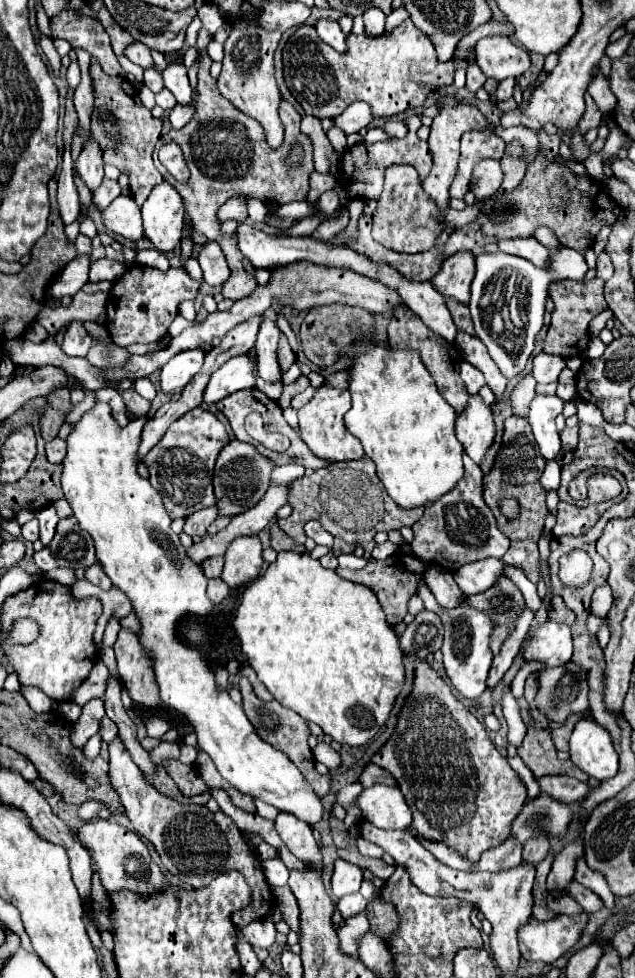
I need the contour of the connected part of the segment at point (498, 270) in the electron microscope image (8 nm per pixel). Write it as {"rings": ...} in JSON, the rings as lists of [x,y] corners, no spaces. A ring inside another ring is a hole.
{"rings":[[[559,244],[557,249],[549,249],[550,258],[547,268],[535,268],[525,258],[507,256],[503,252],[497,254],[479,254],[475,256],[475,278],[471,284],[471,318],[475,326],[475,334],[487,346],[491,358],[499,366],[505,378],[513,378],[523,372],[531,352],[535,338],[543,326],[545,300],[549,296],[549,286],[559,280],[583,280],[587,274],[587,262],[577,250],[569,250]]]}

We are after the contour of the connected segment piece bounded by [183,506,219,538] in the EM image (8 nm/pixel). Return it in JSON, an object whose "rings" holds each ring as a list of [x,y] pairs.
{"rings":[[[209,506],[209,508],[203,508],[203,510],[187,516],[183,532],[187,532],[189,536],[201,536],[203,538],[207,534],[209,524],[217,518],[217,514],[219,514],[219,508],[217,506]]]}

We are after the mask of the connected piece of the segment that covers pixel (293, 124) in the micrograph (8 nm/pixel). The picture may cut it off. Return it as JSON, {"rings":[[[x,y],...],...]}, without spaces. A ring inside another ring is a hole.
{"rings":[[[203,50],[199,54],[199,72],[197,72],[199,100],[197,100],[195,116],[185,128],[171,130],[161,136],[161,140],[157,142],[153,160],[155,160],[157,170],[163,174],[163,178],[181,194],[185,202],[187,218],[193,222],[195,232],[205,234],[208,241],[219,242],[227,258],[227,266],[231,270],[227,282],[223,284],[223,296],[231,300],[241,300],[257,288],[255,268],[251,266],[249,260],[245,260],[243,254],[239,254],[236,237],[231,237],[231,234],[227,236],[221,232],[221,222],[217,218],[217,212],[229,198],[239,198],[239,196],[257,198],[265,204],[277,204],[277,206],[289,204],[293,200],[305,200],[309,192],[309,174],[315,170],[313,168],[313,142],[307,134],[301,134],[299,130],[301,114],[287,100],[281,100],[279,114],[281,114],[281,120],[285,120],[285,140],[283,140],[283,146],[279,146],[279,150],[271,150],[271,146],[267,146],[265,142],[263,128],[259,126],[259,122],[255,122],[253,118],[247,118],[247,114],[243,114],[241,110],[235,110],[235,106],[231,106],[231,102],[223,98],[223,94],[219,94],[217,80],[209,74],[211,62],[213,60],[209,58],[207,50]],[[167,142],[177,142],[183,150],[183,158],[191,170],[191,178],[187,184],[177,182],[157,158],[159,148]],[[293,142],[301,142],[305,148],[303,166],[295,170],[285,168],[283,164],[283,156],[289,152],[289,146]]]}

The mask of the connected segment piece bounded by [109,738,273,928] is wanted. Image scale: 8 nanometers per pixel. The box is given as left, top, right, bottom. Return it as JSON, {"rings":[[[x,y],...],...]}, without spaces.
{"rings":[[[115,738],[109,744],[109,778],[111,778],[111,786],[115,786],[127,810],[127,818],[131,820],[133,828],[137,830],[137,834],[141,834],[155,846],[163,866],[169,870],[173,878],[171,880],[173,884],[177,886],[185,884],[187,888],[203,888],[225,870],[239,870],[253,890],[253,904],[235,912],[233,922],[243,928],[251,924],[251,920],[259,920],[267,916],[267,912],[271,910],[269,900],[273,902],[271,888],[265,882],[257,856],[251,854],[249,846],[245,844],[245,838],[241,836],[241,830],[235,826],[235,822],[229,816],[225,816],[223,812],[213,814],[209,812],[207,806],[179,804],[159,794],[147,780],[143,780],[139,768],[131,760],[129,752],[123,748],[119,738]]]}

